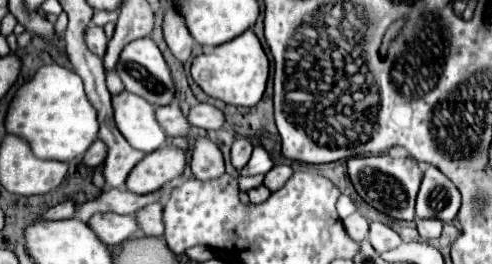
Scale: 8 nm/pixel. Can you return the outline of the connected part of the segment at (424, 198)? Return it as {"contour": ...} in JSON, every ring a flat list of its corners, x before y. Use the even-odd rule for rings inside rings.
{"contour":[[429,166,423,174,417,194,417,216,451,222,461,206,461,194,455,184,435,166]]}

